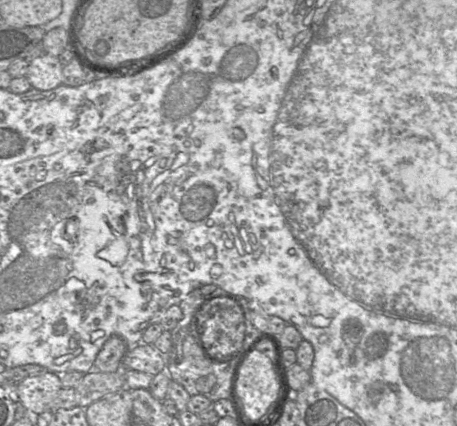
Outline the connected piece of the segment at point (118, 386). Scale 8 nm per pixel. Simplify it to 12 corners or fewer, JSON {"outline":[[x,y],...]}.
{"outline":[[91,371],[74,388],[83,409],[125,388],[120,372]]}

